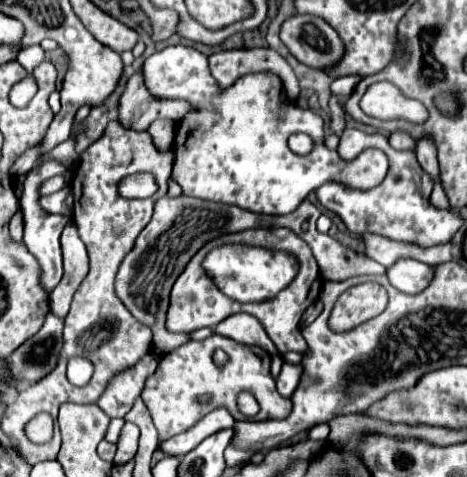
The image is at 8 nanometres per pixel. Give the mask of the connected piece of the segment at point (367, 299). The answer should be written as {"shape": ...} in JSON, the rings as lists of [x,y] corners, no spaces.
{"shape":[[[360,283],[344,291],[328,319],[328,327],[336,333],[350,331],[360,323],[380,315],[386,309],[386,289],[378,283]]]}

